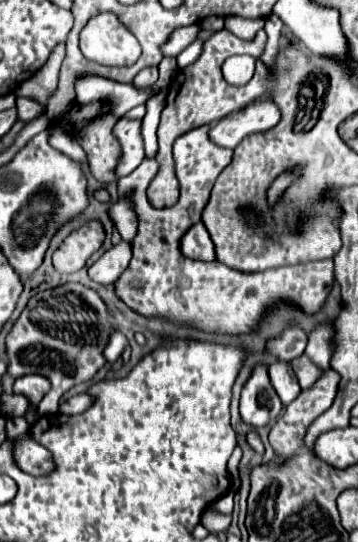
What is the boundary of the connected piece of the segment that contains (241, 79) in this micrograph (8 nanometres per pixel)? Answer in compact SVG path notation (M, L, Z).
M230 56L222 66L224 78L234 86L244 86L254 76L254 64L252 56Z

